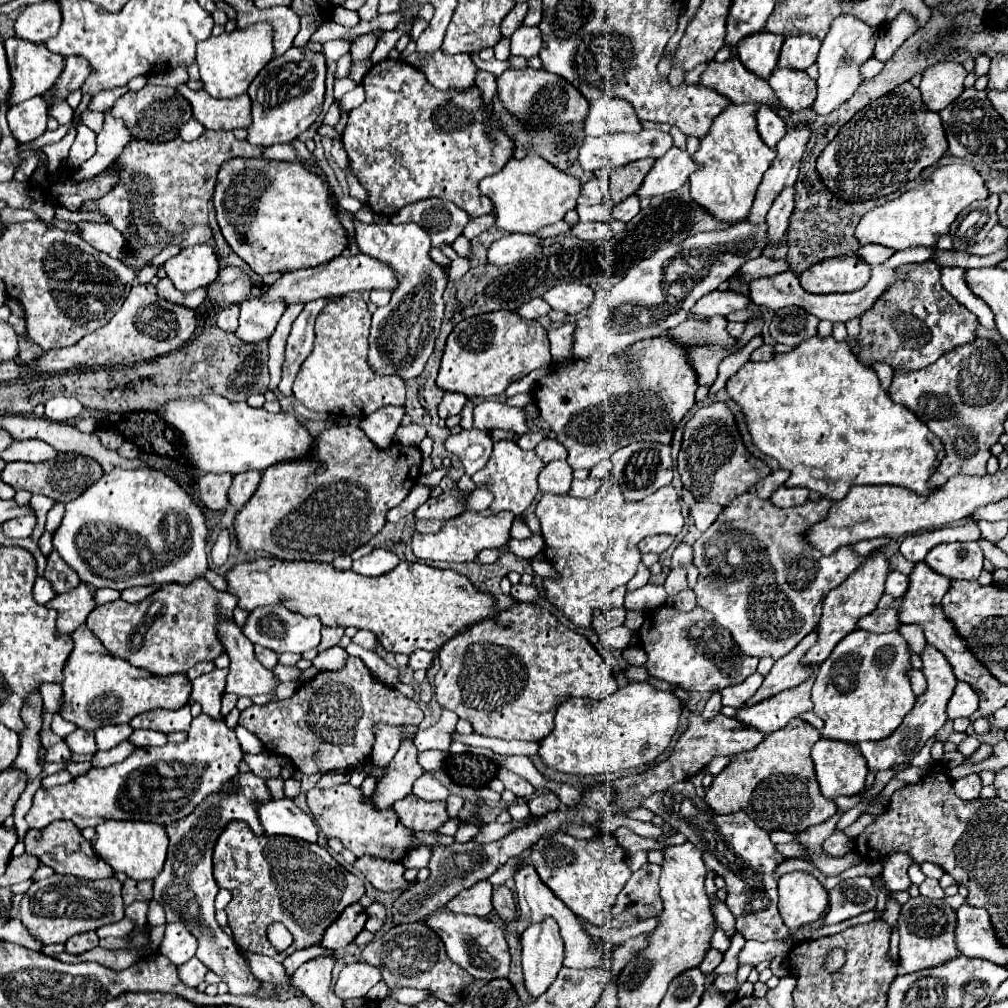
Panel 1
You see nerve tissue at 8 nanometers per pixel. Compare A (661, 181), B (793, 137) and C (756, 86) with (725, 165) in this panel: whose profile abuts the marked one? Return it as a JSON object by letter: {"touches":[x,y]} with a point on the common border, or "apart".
{"A":{"touches":[695,170]},"B":{"touches":[760,183]},"C":{"touches":[745,103]}}

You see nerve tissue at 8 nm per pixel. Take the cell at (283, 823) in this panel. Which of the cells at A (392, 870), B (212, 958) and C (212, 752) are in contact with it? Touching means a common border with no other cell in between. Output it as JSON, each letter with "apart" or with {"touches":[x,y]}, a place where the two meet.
{"A":"apart","B":{"touches":[257,814]},"C":"apart"}

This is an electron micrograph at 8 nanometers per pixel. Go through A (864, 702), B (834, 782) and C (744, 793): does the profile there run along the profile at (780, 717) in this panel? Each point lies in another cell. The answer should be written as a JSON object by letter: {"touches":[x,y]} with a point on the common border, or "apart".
{"A":{"touches":[810,693]},"B":"apart","C":{"touches":[784,727]}}

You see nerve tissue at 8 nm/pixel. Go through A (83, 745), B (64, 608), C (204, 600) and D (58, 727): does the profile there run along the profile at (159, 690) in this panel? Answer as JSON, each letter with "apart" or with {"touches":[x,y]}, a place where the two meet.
{"A":{"touches":[85,729]},"B":{"touches":[77,628]},"C":{"touches":[127,660]},"D":{"touches":[67,720]}}

